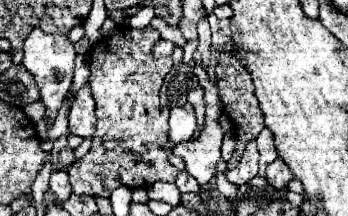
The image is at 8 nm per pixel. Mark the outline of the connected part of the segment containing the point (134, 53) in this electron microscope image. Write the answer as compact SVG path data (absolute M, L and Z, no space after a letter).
M122 28L114 36L102 38L100 44L90 48L90 88L96 100L96 134L92 140L90 152L76 160L70 168L70 184L74 194L78 196L110 196L116 188L148 188L150 184L162 182L176 182L178 170L168 162L170 148L168 148L168 114L160 104L160 88L166 72L172 68L170 58L154 58L152 48L160 40L158 30L154 28Z

